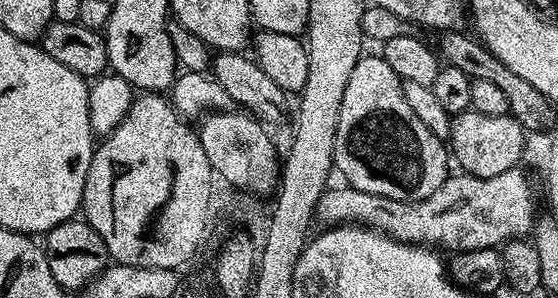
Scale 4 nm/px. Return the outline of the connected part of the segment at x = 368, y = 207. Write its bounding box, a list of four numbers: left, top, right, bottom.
[315,168,535,252]

